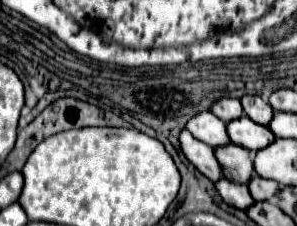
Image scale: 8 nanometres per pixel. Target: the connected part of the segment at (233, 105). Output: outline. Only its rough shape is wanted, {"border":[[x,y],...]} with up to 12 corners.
{"border":[[221,97],[211,113],[229,123],[243,115],[239,99]]}

